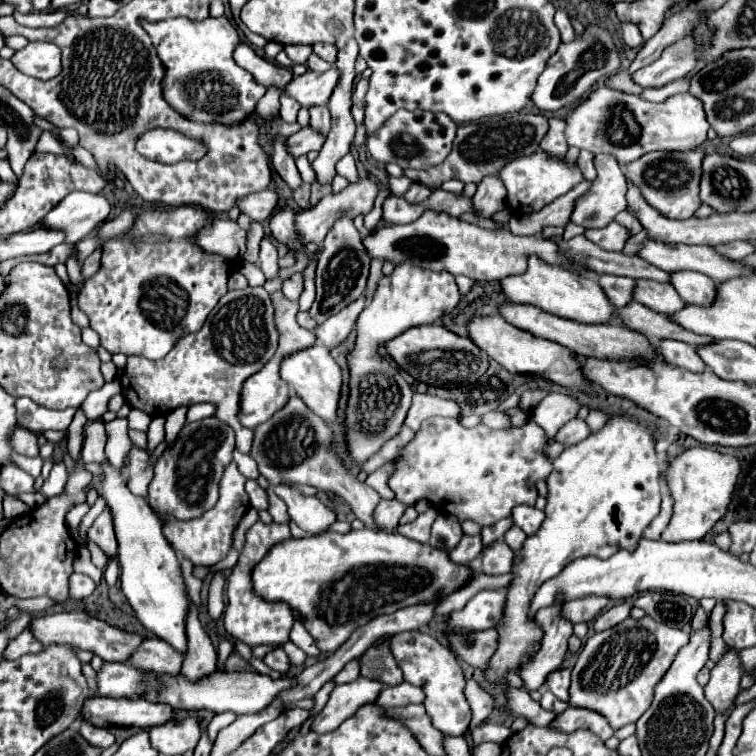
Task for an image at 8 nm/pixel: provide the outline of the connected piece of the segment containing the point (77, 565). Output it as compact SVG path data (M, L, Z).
M86 546L79 547L77 550L73 569L75 572L90 576L96 585L100 584L103 572L92 563L90 552Z

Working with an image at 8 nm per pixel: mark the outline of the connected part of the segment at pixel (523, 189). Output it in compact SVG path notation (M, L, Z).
M544 150L534 152L534 156L522 156L518 160L512 160L510 164L506 164L502 168L502 172L498 172L498 176L502 178L502 182L508 190L508 194L506 194L508 208L518 214L538 212L540 208L544 208L546 204L554 202L558 196L562 196L570 188L574 188L574 184L584 180L578 164L570 166L570 164L566 164L564 158L554 158L554 156L546 154Z

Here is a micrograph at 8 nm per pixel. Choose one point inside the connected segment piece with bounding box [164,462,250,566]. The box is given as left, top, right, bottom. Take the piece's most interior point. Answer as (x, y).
(205, 541)

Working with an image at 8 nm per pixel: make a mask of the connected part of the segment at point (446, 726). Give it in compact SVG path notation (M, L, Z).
M402 632L398 636L392 636L390 646L400 670L404 672L404 680L424 690L424 708L432 718L432 726L446 736L464 736L472 720L472 710L464 698L466 680L460 664L456 662L456 656L436 638L422 632Z

